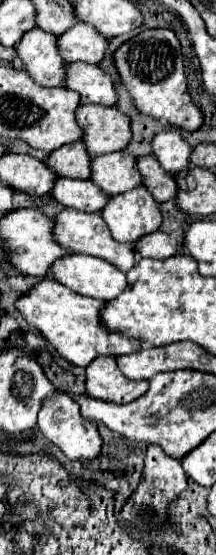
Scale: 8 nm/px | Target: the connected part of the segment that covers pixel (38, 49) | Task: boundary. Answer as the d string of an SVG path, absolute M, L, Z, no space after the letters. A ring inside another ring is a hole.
M34 27L18 43L18 57L24 61L32 79L42 87L64 87L66 61L58 53L58 37Z

